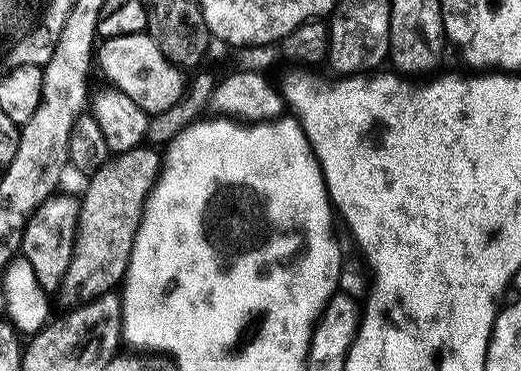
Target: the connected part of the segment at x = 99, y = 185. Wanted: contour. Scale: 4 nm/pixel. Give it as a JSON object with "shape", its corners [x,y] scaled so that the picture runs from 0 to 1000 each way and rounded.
{"shape":[[[274,391],[225,410],[171,474],[173,496],[154,526],[138,704],[131,704],[131,736],[123,736],[123,757],[107,787],[121,830],[140,833],[154,817],[209,795],[240,755],[273,566],[303,485],[305,458],[305,410],[294,394]]]}

